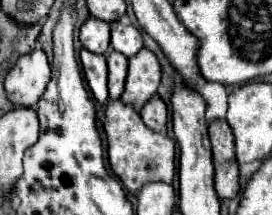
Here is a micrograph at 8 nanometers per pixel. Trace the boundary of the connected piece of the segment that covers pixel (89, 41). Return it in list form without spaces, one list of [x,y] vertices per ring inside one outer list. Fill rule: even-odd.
[[[90,17],[82,27],[80,27],[80,43],[84,49],[104,55],[110,47],[110,25]]]

